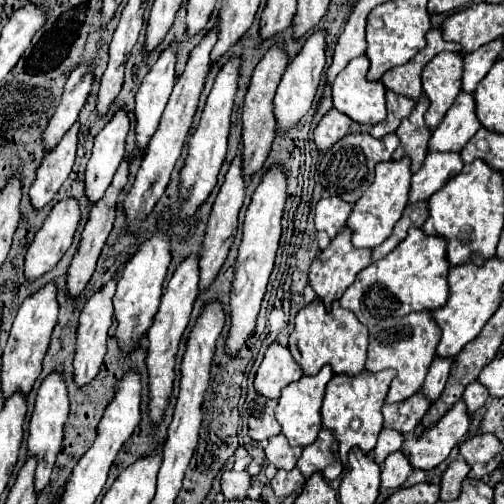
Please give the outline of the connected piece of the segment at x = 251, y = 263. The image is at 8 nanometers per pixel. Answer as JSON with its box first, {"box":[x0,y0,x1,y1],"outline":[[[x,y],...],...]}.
{"box":[224,166,286,358],"outline":[[[274,166],[262,178],[244,216],[242,242],[238,246],[238,258],[234,264],[234,280],[232,280],[232,290],[230,290],[230,330],[224,344],[224,350],[230,358],[236,358],[246,338],[256,328],[256,316],[266,292],[266,284],[268,284],[278,242],[280,242],[280,230],[282,230],[280,220],[284,212],[284,202],[286,202],[286,176],[280,166]]]}

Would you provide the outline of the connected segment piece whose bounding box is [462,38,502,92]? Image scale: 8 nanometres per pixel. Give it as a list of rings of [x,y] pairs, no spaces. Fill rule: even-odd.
[[[502,38],[488,42],[480,50],[464,54],[464,74],[462,74],[462,92],[474,92],[478,82],[486,76],[492,64],[498,60],[502,50]]]

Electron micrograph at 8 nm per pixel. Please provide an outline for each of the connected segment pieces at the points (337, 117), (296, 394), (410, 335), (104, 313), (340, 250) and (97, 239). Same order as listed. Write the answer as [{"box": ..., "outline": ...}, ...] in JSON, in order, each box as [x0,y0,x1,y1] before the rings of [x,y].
[{"box":[314,108,362,150],"outline":[[[332,108],[314,128],[314,144],[318,150],[328,150],[340,138],[352,132],[360,132],[360,130],[362,126],[358,122],[354,122],[346,114],[340,114],[336,108]]]},{"box":[276,366,332,446],"outline":[[[322,366],[322,370],[314,376],[302,376],[298,382],[288,384],[282,390],[282,396],[278,400],[276,406],[276,420],[282,426],[282,434],[286,436],[290,446],[308,446],[316,440],[322,424],[320,424],[320,406],[324,400],[324,388],[328,384],[328,380],[332,378],[332,370],[330,366]]]},{"box":[364,310,440,404],"outline":[[[428,310],[410,312],[402,318],[386,318],[382,322],[376,322],[370,328],[368,358],[366,358],[364,372],[374,374],[384,368],[396,370],[396,376],[394,376],[390,390],[388,390],[388,396],[386,396],[386,404],[402,402],[420,390],[420,386],[426,378],[426,372],[436,356],[438,342],[440,342],[440,328]]]},{"box":[74,276,118,388],"outline":[[[114,276],[100,292],[96,292],[84,306],[82,314],[80,314],[80,324],[76,330],[76,352],[74,352],[74,382],[78,388],[86,386],[100,370],[104,354],[106,354],[106,336],[108,336],[108,328],[112,326],[112,316],[114,316],[114,306],[112,306],[112,296],[116,290],[116,282],[118,276]]]},{"box":[308,228,372,308],"outline":[[[344,228],[336,238],[332,238],[332,242],[328,244],[326,250],[320,252],[318,258],[314,258],[314,262],[310,264],[310,272],[308,272],[308,284],[312,286],[312,290],[316,292],[318,300],[330,308],[330,304],[334,300],[338,300],[344,290],[356,280],[358,272],[362,272],[366,266],[372,264],[370,260],[370,250],[362,250],[362,248],[354,248],[350,242],[352,234],[348,228]]]},{"box":[66,162,128,300],"outline":[[[122,162],[120,168],[116,170],[114,180],[112,180],[112,184],[108,186],[106,194],[104,194],[102,200],[100,200],[96,206],[92,206],[92,210],[90,210],[90,218],[88,218],[86,228],[84,228],[82,238],[80,238],[80,246],[78,246],[74,258],[72,258],[70,266],[68,266],[68,274],[66,274],[66,292],[68,292],[68,296],[70,296],[72,300],[78,298],[78,294],[84,290],[84,286],[88,284],[88,280],[90,280],[94,268],[96,268],[96,260],[98,260],[98,256],[100,256],[100,250],[102,250],[102,246],[104,246],[104,242],[106,242],[106,238],[108,238],[108,234],[110,234],[110,230],[112,230],[118,194],[120,194],[120,190],[126,186],[126,182],[128,182],[128,162]]]}]

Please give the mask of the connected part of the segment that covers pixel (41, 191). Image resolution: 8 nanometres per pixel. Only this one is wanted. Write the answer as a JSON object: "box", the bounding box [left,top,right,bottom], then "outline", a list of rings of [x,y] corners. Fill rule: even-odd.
{"box":[28,124,78,210],"outline":[[[74,124],[64,134],[60,144],[44,156],[28,192],[34,210],[42,210],[68,178],[76,156],[76,144],[78,144],[78,124]]]}

